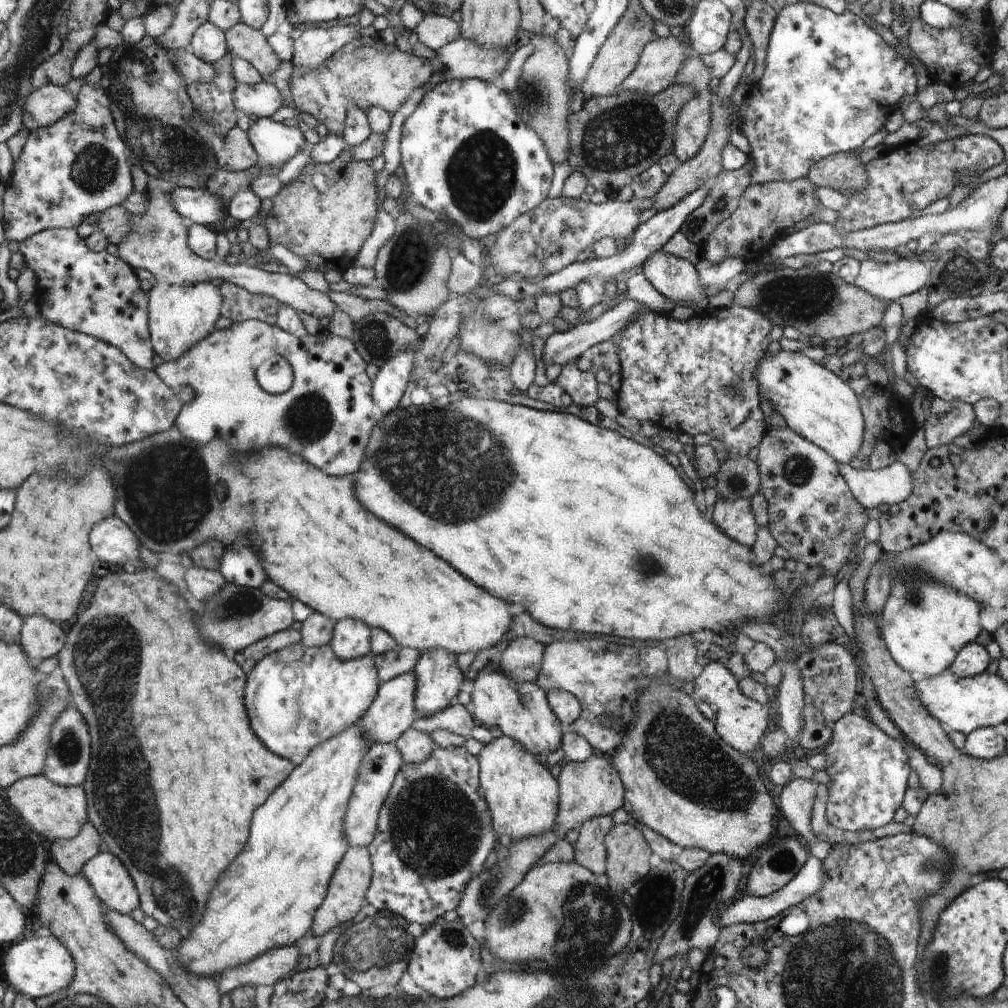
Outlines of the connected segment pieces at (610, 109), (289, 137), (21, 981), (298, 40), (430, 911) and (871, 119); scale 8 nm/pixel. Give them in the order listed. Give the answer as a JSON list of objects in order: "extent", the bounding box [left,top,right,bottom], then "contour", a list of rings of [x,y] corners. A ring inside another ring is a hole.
[{"extent":[567,83,696,191],"contour":[[[674,83],[655,95],[624,88],[613,95],[585,99],[579,112],[569,112],[567,116],[570,170],[584,174],[596,191],[605,190],[609,184],[616,190],[630,184],[634,176],[660,157],[674,152],[679,113],[696,93],[690,85]]]},{"extent":[247,117,307,174],"contour":[[[271,117],[258,118],[247,132],[258,151],[257,162],[260,165],[270,165],[273,174],[307,143],[299,128],[279,123]]]},{"extent":[1,933,76,1000],"contour":[[[46,933],[23,940],[1,951],[4,959],[5,974],[10,986],[32,1000],[52,996],[70,988],[76,976],[76,961],[70,949],[56,935]]]},{"extent":[294,26,360,70],"contour":[[[337,26],[334,28],[312,28],[298,32],[294,36],[294,67],[316,70],[325,63],[340,47],[358,38],[360,26]]]},{"extent":[369,744,496,928],"contour":[[[464,744],[457,747],[434,747],[432,755],[423,763],[404,763],[401,770],[396,774],[392,788],[388,792],[388,796],[384,799],[384,804],[380,809],[378,819],[378,830],[376,831],[374,840],[369,844],[369,855],[374,856],[374,888],[370,888],[370,904],[378,910],[388,910],[402,915],[408,923],[418,922],[422,927],[427,928],[434,924],[444,912],[448,910],[456,910],[460,906],[462,892],[464,888],[472,882],[476,875],[479,875],[485,868],[486,858],[490,854],[490,848],[494,848],[496,844],[496,834],[492,823],[492,812],[488,802],[484,802],[484,798],[478,796],[478,756],[470,754]]]},{"extent":[737,3,918,185],"contour":[[[794,3],[786,5],[778,11],[772,32],[769,36],[764,68],[763,75],[754,85],[754,92],[750,93],[741,102],[737,110],[737,118],[739,120],[738,132],[744,134],[750,144],[750,152],[748,154],[749,160],[752,160],[750,185],[764,185],[766,183],[773,183],[774,181],[792,182],[793,180],[806,177],[809,168],[819,160],[822,160],[822,158],[832,156],[836,153],[852,153],[852,150],[858,150],[867,138],[870,138],[872,134],[883,128],[886,118],[894,110],[898,110],[904,102],[908,102],[916,94],[916,90],[918,90],[916,88],[916,80],[918,80],[916,78],[916,68],[908,60],[896,56],[896,52],[860,16],[848,10],[842,14],[838,14],[832,12],[830,9],[825,9],[812,3]],[[838,56],[849,58],[849,64],[845,70],[840,71],[834,66],[834,62],[836,62]]]}]

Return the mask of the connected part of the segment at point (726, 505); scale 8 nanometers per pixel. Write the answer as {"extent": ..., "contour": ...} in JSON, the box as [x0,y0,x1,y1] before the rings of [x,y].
{"extent":[713,498,760,549],"contour":[[[719,498],[715,504],[713,517],[719,528],[737,543],[752,549],[757,540],[756,532],[760,530],[754,522],[751,499],[726,500]]]}

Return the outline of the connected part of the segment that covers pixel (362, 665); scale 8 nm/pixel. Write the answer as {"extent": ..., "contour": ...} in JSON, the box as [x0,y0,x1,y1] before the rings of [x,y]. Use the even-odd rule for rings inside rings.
{"extent":[246,642,382,766],"contour":[[[302,642],[265,656],[248,673],[246,696],[254,712],[254,728],[258,728],[262,740],[270,740],[270,748],[274,748],[280,756],[291,760],[296,766],[299,765],[306,760],[314,747],[360,723],[373,700],[377,698],[382,683],[374,657],[375,654],[370,652],[360,658],[340,660],[330,645],[308,647]]]}

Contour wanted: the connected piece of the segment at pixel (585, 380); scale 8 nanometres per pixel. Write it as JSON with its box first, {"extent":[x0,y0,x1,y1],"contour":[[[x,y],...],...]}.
{"extent":[554,362,599,407],"contour":[[[568,362],[563,365],[561,374],[554,382],[559,384],[571,396],[575,405],[591,407],[592,405],[595,405],[596,400],[598,400],[598,392],[596,392],[596,388],[598,388],[599,382],[594,382],[594,375],[595,374],[590,370],[581,371],[576,364],[570,364],[570,362]]]}

